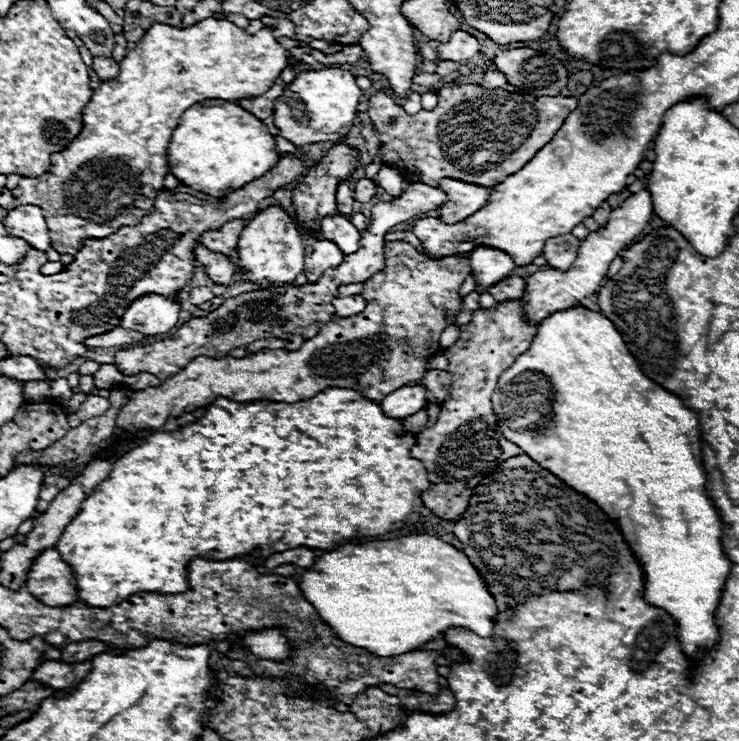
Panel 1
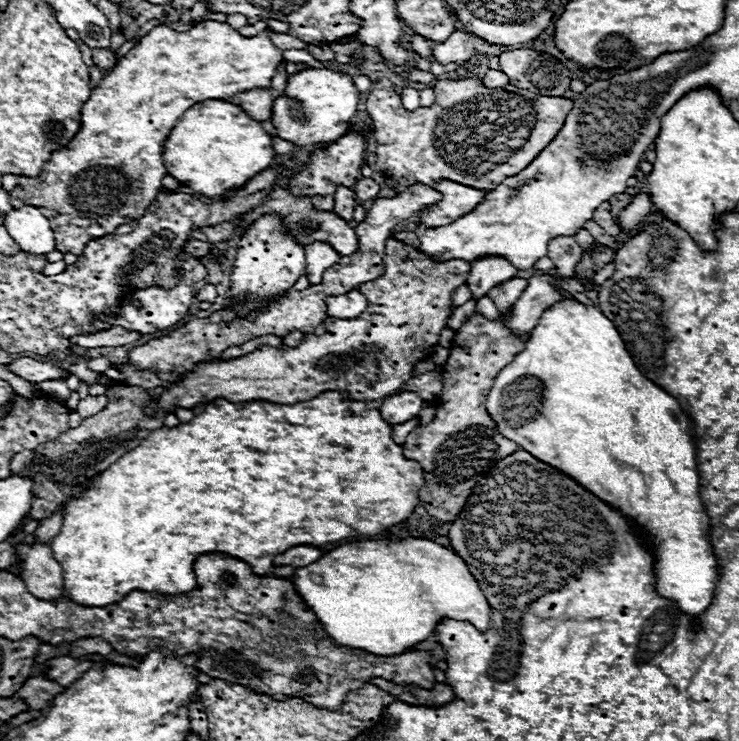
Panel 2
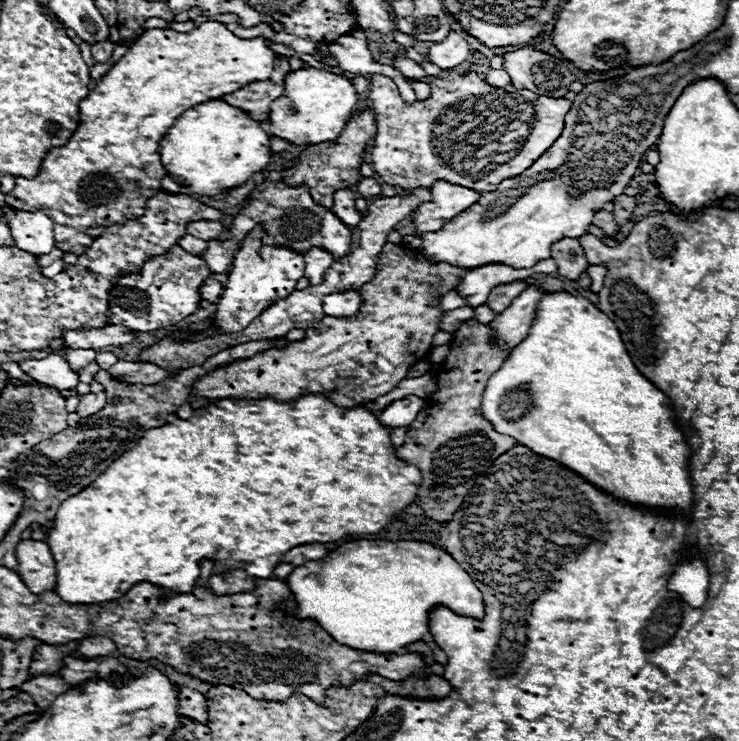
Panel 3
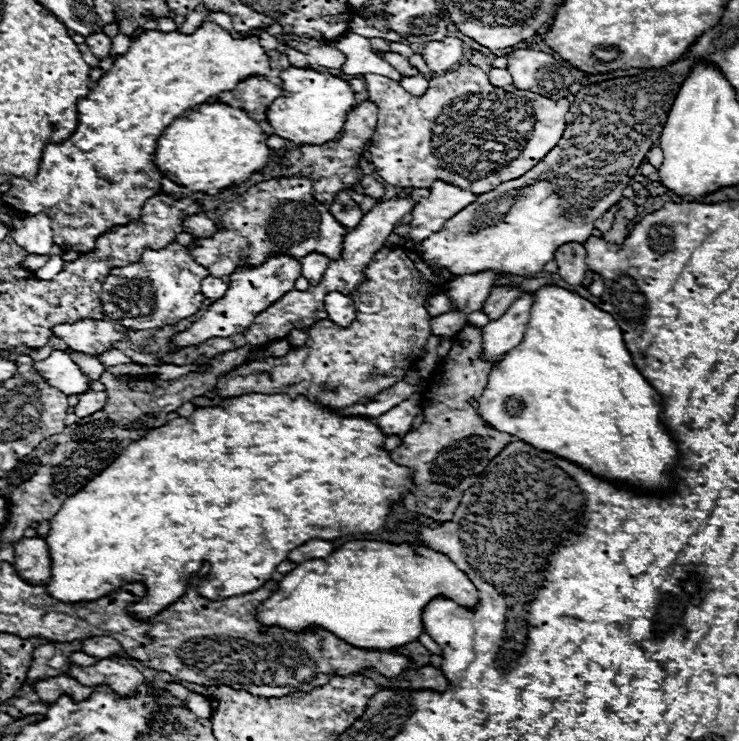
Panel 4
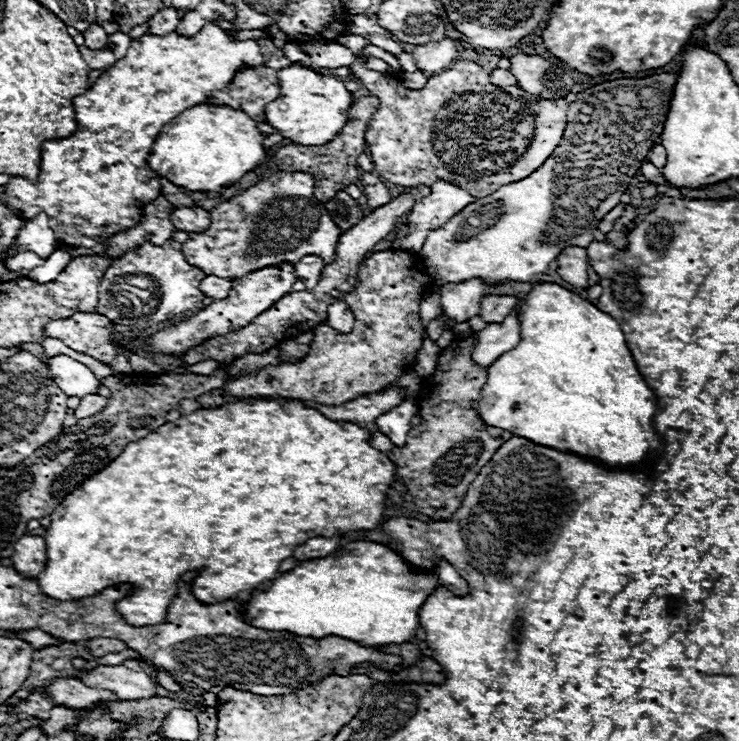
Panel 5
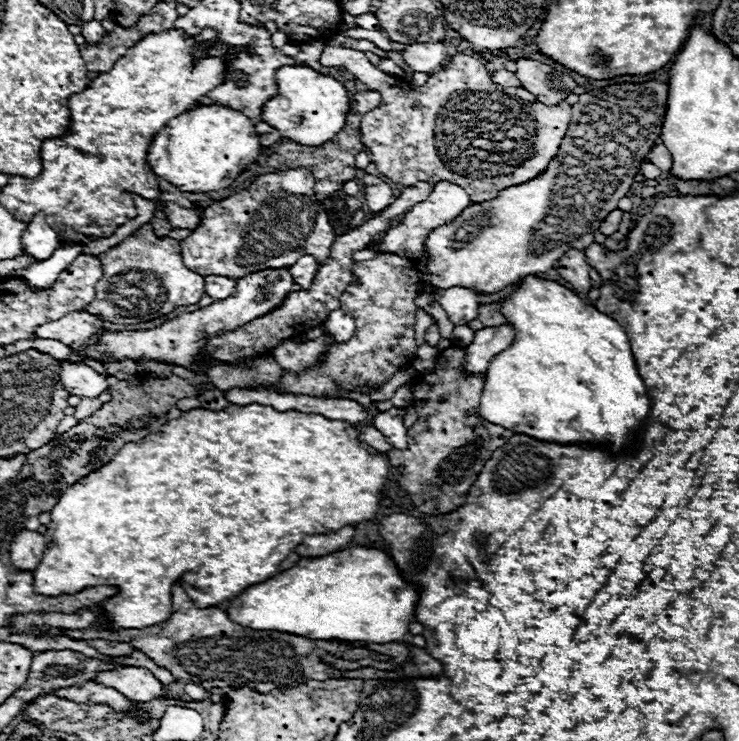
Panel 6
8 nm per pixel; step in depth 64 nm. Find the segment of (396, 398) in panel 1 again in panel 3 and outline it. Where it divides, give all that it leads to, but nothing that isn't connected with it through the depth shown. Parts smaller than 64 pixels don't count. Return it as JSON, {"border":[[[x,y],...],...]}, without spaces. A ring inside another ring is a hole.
{"border":[[[406,396],[402,400],[394,400],[392,404],[388,404],[378,418],[382,420],[382,424],[386,424],[388,428],[398,428],[398,426],[410,426],[414,422],[414,418],[418,416],[418,412],[426,406],[426,402],[418,396]]]}

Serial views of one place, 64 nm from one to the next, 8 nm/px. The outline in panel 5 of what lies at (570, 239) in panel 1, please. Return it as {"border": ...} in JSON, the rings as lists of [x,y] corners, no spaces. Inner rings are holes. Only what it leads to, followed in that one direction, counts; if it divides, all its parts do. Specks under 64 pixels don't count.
{"border":[[[580,246],[564,248],[558,254],[556,264],[558,264],[558,274],[562,276],[562,280],[572,284],[574,288],[588,288],[586,248],[580,248]]]}

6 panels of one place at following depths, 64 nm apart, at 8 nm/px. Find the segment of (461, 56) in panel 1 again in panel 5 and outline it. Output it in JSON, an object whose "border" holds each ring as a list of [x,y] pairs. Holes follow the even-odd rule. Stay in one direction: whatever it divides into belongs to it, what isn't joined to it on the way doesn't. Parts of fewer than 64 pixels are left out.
{"border":[[[444,38],[440,42],[428,42],[428,44],[418,46],[412,54],[422,72],[440,74],[442,70],[450,68],[458,60],[458,56],[460,56],[458,40]]]}

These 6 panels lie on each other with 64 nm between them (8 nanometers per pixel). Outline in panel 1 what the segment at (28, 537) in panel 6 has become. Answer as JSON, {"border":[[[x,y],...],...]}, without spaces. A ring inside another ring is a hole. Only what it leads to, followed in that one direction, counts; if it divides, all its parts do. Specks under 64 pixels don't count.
{"border":[[[54,548],[44,550],[34,560],[28,572],[26,590],[52,608],[62,608],[80,600],[74,572]]]}

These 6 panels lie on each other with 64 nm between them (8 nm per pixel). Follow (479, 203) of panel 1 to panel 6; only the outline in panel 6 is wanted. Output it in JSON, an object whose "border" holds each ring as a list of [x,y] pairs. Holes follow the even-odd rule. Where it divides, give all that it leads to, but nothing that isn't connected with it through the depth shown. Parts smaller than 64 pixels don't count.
{"border":[[[436,182],[432,194],[424,202],[418,202],[414,208],[410,208],[406,212],[404,220],[398,226],[392,226],[384,234],[384,238],[380,238],[374,246],[378,246],[380,252],[392,252],[392,254],[406,256],[406,258],[418,258],[424,250],[424,240],[426,240],[428,232],[454,220],[466,206],[470,206],[470,196],[466,194],[464,188],[460,188],[452,182]]]}

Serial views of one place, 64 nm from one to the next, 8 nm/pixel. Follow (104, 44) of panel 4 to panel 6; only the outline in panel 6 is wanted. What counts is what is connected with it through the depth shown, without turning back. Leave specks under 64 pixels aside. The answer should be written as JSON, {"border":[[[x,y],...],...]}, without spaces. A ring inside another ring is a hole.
{"border":[[[90,20],[82,26],[82,36],[86,38],[88,44],[98,44],[104,34],[106,34],[106,30],[102,28],[102,24],[98,20]]]}

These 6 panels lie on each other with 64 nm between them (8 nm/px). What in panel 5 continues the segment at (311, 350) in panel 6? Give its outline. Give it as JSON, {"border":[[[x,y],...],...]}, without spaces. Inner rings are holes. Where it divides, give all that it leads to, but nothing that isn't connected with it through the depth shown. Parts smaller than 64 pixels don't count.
{"border":[[[292,340],[282,342],[280,360],[298,360],[308,352],[308,344],[294,344]]]}

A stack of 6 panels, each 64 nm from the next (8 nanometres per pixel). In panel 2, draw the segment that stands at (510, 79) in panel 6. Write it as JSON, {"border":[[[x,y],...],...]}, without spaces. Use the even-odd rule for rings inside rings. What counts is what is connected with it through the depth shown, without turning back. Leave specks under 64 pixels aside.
{"border":[[[488,70],[488,76],[482,80],[486,88],[504,88],[508,82],[510,82],[508,76],[500,70]]]}

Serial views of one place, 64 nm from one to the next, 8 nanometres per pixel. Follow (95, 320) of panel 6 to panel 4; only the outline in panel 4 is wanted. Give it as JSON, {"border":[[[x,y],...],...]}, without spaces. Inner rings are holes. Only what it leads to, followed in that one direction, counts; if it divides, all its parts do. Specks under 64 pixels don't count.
{"border":[[[82,320],[78,324],[54,326],[54,336],[62,338],[72,350],[91,356],[112,348],[115,342],[126,336],[126,328],[114,320]]]}

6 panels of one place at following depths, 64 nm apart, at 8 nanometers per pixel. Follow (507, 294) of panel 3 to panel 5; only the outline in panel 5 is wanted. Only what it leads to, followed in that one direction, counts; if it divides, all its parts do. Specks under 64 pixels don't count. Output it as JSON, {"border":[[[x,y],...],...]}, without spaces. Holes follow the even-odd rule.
{"border":[[[486,296],[482,300],[482,308],[480,308],[480,316],[492,324],[492,322],[502,322],[510,310],[516,306],[518,298],[516,296]]]}

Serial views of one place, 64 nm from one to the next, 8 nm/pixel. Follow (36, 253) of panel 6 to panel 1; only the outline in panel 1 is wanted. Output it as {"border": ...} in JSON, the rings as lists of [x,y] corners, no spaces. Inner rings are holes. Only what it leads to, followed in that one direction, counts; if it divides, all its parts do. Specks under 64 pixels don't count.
{"border":[[[18,206],[10,210],[4,218],[4,226],[10,236],[24,238],[36,250],[44,252],[46,248],[50,248],[48,226],[42,216],[42,208],[38,206]]]}

